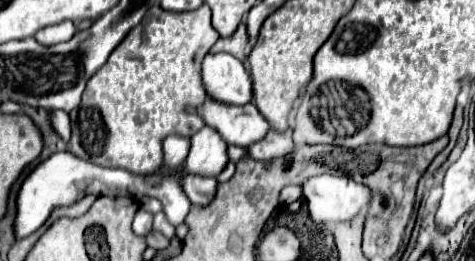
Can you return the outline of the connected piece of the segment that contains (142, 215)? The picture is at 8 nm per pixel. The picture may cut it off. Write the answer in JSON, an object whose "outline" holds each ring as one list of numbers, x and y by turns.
{"outline":[[139,208,137,214,135,214,135,220,133,220,135,234,149,234,151,226,153,226,153,214,149,214,147,210]]}

